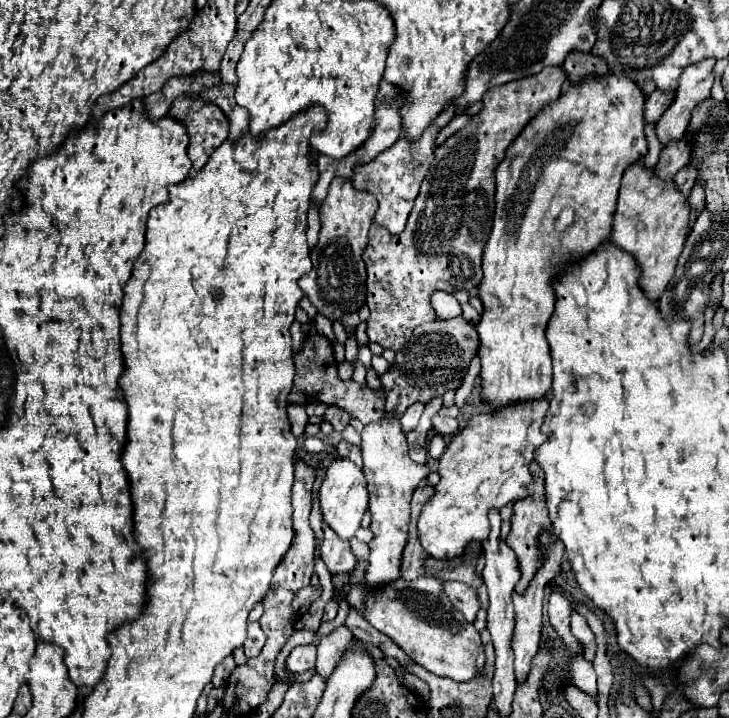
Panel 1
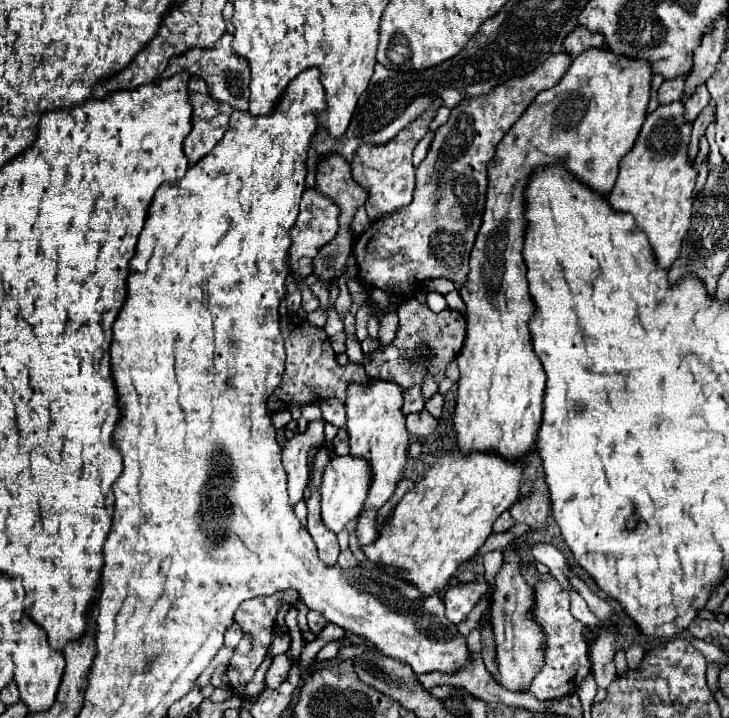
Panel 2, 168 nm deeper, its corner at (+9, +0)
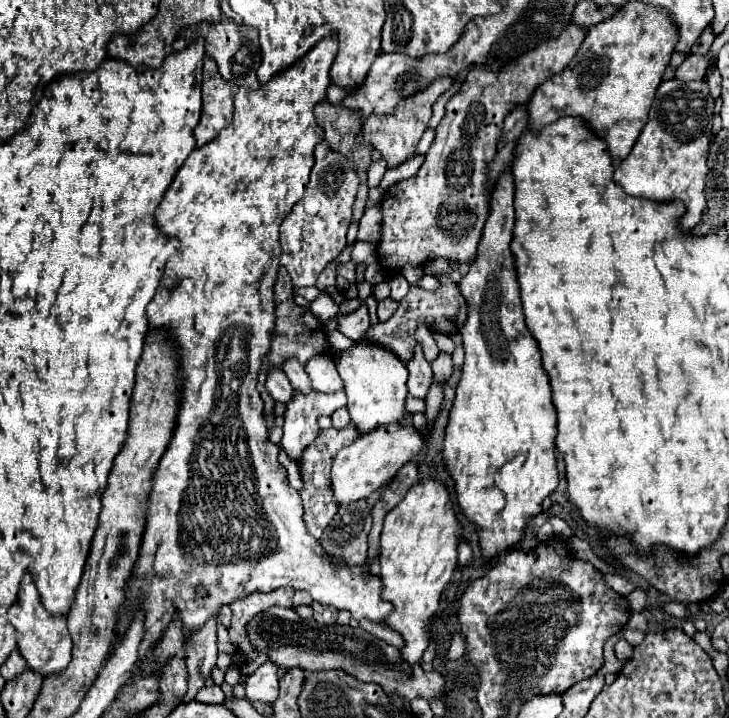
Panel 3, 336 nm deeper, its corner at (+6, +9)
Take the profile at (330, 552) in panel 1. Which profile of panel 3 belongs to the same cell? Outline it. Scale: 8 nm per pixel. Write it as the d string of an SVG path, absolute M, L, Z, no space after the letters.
M348 423L344 429L336 429L336 427L324 429L324 431L318 433L318 439L306 447L306 451L302 453L302 459L298 461L300 475L302 475L300 495L302 495L302 505L304 505L304 523L306 523L308 533L314 539L322 537L322 531L326 529L326 525L334 519L334 515L338 511L338 505L336 505L336 499L334 499L334 493L332 493L332 481L330 481L332 461L334 461L338 449L350 445L358 437L360 437L360 433L358 433L354 423Z

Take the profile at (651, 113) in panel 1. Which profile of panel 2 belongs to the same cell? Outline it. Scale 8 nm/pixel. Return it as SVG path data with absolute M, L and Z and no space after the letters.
M679 76L675 80L665 80L661 84L661 88L657 90L657 102L671 104L671 102L681 98L681 92L683 92L683 76Z

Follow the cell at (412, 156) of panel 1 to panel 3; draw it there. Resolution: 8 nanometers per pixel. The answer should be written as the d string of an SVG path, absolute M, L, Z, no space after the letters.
M438 77L432 85L428 85L426 89L402 99L394 113L388 115L370 115L364 119L362 125L362 141L370 141L374 145L374 149L378 149L382 153L382 157L388 161L388 169L398 167L400 163L404 163L406 159L410 159L414 155L414 149L422 137L422 133L428 127L428 121L432 117L432 103L452 85L450 77Z

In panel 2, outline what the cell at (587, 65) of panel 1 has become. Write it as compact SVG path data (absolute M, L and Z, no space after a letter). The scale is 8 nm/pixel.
M579 26L575 28L563 42L563 50L571 56L571 58L577 58L579 54L583 54L585 50L589 48L603 48L603 36L601 34L595 34L595 32L589 32L587 28Z

